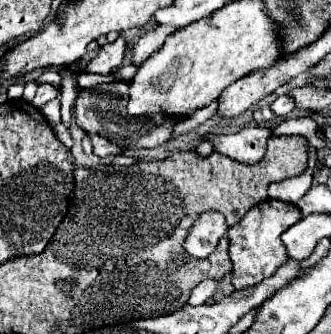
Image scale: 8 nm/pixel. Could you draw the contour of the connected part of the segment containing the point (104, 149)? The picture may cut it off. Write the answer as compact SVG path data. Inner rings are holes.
M87 133L90 137L93 153L99 158L105 158L105 156L113 156L113 154L117 154L117 152L121 152L121 148L117 146L117 144L113 144L113 142L109 142L107 138L103 138L97 134Z

